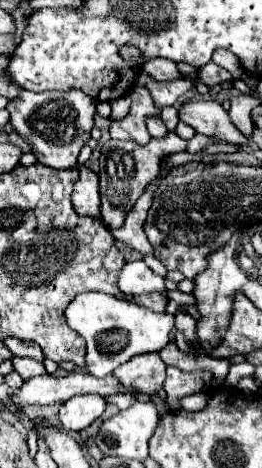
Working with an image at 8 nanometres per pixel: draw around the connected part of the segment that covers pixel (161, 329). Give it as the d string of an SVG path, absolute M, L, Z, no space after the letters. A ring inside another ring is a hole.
M82 293L66 307L66 323L86 339L86 369L94 377L106 377L122 363L136 355L160 351L170 343L176 317L172 313L156 313L148 307L106 293Z

